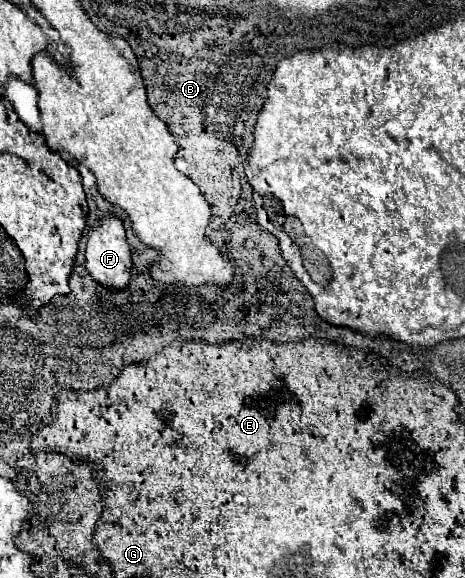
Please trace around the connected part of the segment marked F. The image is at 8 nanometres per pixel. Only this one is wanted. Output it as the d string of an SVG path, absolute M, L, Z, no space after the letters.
M110 216L98 220L98 226L88 232L84 266L100 286L112 290L126 288L130 280L132 260L124 226L118 218Z

